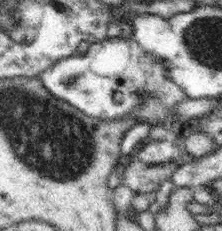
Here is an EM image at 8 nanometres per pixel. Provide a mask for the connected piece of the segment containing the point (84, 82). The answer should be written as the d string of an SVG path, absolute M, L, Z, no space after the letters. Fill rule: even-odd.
M105 37L92 43L83 55L73 54L59 59L41 73L43 86L59 99L76 107L90 118L123 119L131 117L139 123L157 125L177 121L173 105L187 99L183 88L167 77L165 62L149 56L134 37Z

